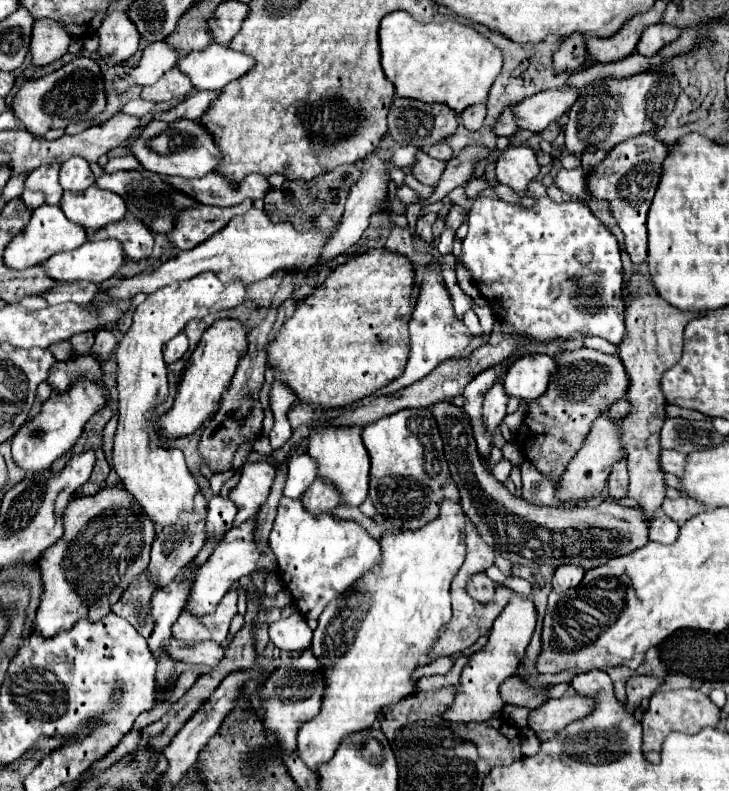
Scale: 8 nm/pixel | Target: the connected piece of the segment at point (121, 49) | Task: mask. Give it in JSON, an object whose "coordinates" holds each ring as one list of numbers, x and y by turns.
{"coordinates":[[110,12,96,34,100,40,98,54,106,60,108,66,126,62,138,50,140,34,126,12]]}

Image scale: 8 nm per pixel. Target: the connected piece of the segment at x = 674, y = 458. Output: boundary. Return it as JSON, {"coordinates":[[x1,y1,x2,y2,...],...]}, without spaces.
{"coordinates":[[662,450,662,456,660,456,662,470,674,476,684,476,684,460,686,460,686,454,676,450]]}

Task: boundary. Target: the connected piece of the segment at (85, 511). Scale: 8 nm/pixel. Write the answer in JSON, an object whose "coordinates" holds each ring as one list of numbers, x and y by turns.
{"coordinates":[[106,486,96,496,78,496,74,498,64,512,64,536,40,556,40,572,44,582,44,596,36,612,34,628,42,632,44,638,56,636,60,630,70,630,78,620,100,620,110,612,110,604,118,602,122,592,130,582,146,570,150,560,150,546,154,540,154,524,144,516,144,510,130,492,122,486]]}

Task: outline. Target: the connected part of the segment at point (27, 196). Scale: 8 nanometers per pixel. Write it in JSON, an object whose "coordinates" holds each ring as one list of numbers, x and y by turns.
{"coordinates":[[25,189,21,198,25,202,26,206,33,210,44,204,44,194,41,192,34,193]]}

